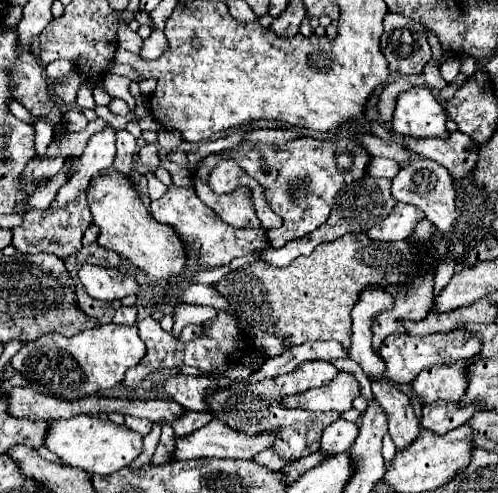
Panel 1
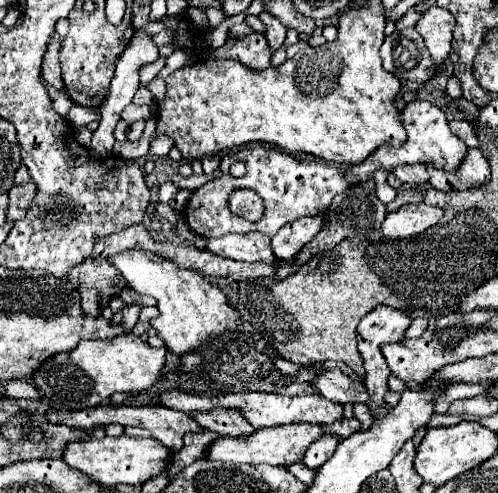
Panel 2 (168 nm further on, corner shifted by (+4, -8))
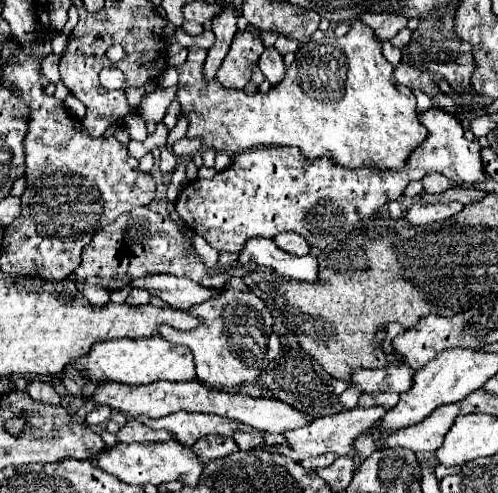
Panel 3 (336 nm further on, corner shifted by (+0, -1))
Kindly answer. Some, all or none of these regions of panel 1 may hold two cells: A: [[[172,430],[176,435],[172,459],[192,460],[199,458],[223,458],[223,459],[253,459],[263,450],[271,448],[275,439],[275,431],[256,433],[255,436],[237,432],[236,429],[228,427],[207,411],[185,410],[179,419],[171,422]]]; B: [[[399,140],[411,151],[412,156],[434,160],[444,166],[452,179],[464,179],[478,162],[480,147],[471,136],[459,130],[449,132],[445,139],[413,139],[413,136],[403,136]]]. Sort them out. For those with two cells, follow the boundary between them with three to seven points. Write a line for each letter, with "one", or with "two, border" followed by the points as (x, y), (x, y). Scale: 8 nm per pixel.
A: two, border (212, 419), (186, 435), (176, 437)
B: one

